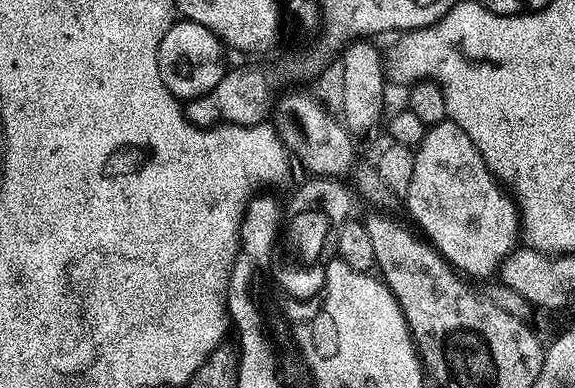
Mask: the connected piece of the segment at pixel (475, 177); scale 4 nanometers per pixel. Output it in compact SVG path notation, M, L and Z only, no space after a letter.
M451 120L427 127L422 144L415 147L415 152L414 176L410 179L410 192L406 196L408 210L417 222L415 225L461 275L469 279L488 278L491 274L493 277L503 265L504 259L517 249L522 234L521 211L513 195L492 175L478 148L474 148L470 136L466 136L466 132L462 132L462 128L458 128L458 124Z

